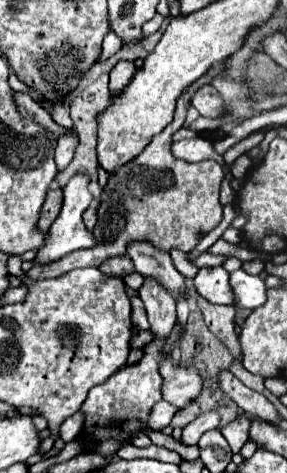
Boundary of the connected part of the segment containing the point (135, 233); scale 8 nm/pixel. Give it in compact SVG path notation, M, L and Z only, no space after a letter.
M226 62L210 68L202 78L186 88L186 92L176 100L176 112L170 126L164 128L158 136L154 136L152 144L132 160L132 164L124 164L118 168L114 176L108 178L108 186L102 192L102 202L98 208L98 222L94 228L94 238L98 240L98 248L76 250L70 256L62 256L50 264L38 264L26 274L30 278L56 278L74 268L84 266L100 266L110 256L126 256L126 246L136 240L152 242L162 250L178 248L190 252L212 228L216 228L222 220L222 206L220 206L220 182L224 178L222 166L214 160L206 160L200 164L190 164L180 160L172 154L172 134L182 128L186 120L186 110L194 92L210 84L220 72L228 68Z

